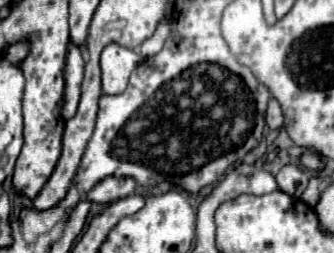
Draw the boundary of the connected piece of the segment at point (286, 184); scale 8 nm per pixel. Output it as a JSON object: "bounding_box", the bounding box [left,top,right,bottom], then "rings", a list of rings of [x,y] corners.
{"bounding_box":[276,165,308,197],"rings":[[[286,165],[276,175],[276,181],[280,185],[280,191],[292,197],[300,197],[308,185],[308,173],[298,165]]]}

